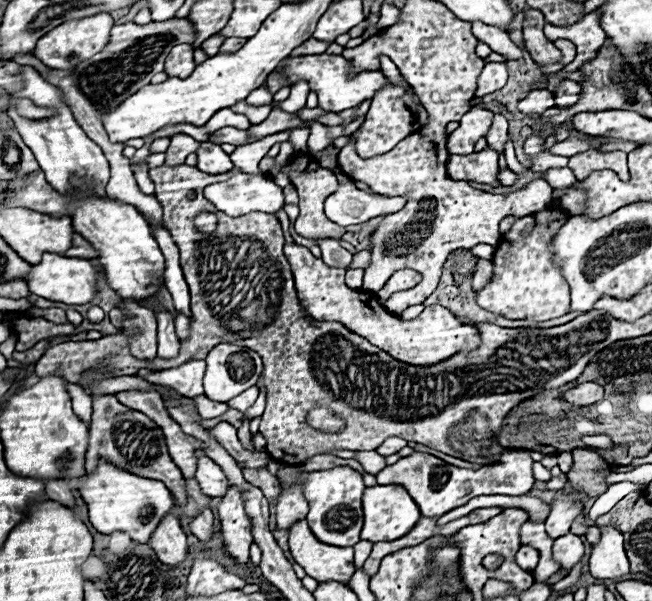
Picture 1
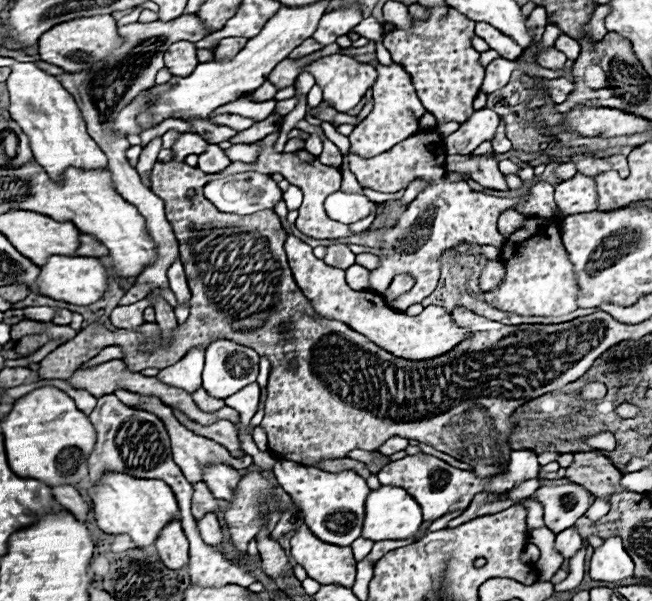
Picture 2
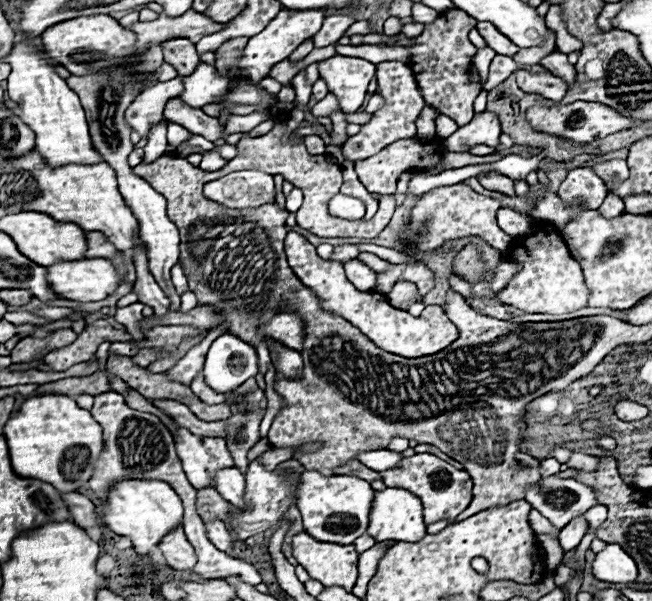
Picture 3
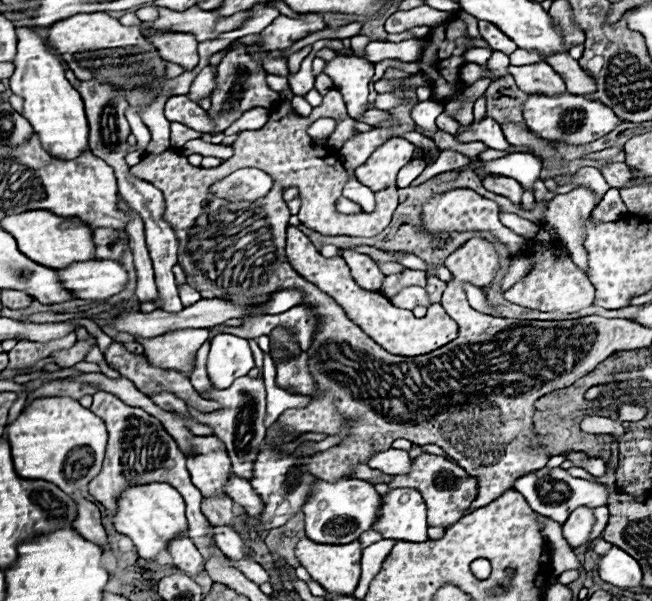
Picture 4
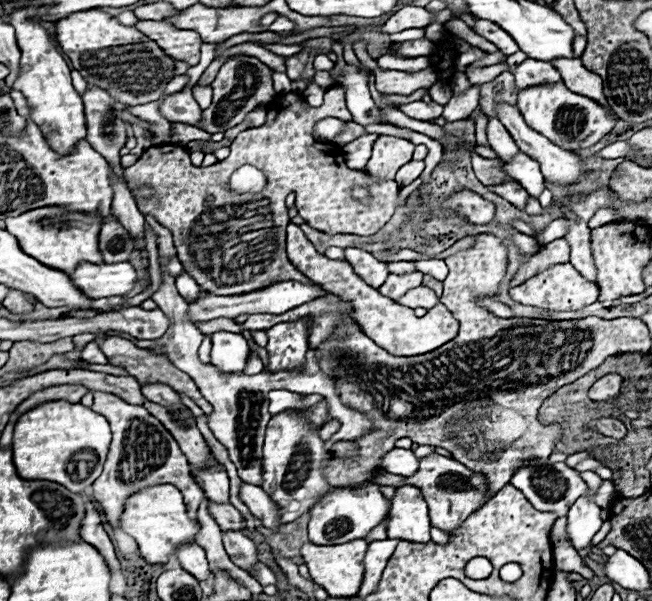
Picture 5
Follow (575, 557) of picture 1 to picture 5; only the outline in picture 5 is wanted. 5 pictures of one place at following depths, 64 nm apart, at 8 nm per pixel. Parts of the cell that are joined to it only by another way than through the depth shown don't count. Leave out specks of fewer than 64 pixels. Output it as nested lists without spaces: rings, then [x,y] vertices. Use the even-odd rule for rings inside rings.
[[[578,498],[574,506],[568,510],[568,524],[566,532],[576,550],[588,548],[592,536],[600,530],[602,518],[600,518],[600,506],[590,502],[588,498]]]

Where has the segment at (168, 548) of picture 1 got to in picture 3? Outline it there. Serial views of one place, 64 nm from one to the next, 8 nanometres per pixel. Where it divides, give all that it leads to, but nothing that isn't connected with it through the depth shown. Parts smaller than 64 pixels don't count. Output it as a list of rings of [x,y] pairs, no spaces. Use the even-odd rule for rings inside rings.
[[[182,526],[170,530],[158,544],[168,566],[174,570],[192,570],[196,564],[196,554],[192,544],[186,540]]]

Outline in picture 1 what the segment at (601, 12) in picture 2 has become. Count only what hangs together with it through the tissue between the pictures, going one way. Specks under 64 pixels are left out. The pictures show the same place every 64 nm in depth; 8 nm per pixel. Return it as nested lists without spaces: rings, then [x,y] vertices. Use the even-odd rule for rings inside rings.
[[[598,12],[586,14],[582,20],[578,20],[574,26],[568,26],[568,28],[546,24],[544,34],[550,42],[554,42],[558,38],[566,38],[566,40],[574,42],[576,52],[578,52],[576,58],[568,66],[564,66],[558,74],[550,76],[550,80],[548,80],[548,90],[550,92],[556,92],[558,86],[560,86],[558,82],[564,82],[568,78],[568,74],[578,72],[586,62],[590,62],[598,54],[602,42],[606,40],[606,36],[602,36],[602,28],[598,26]]]

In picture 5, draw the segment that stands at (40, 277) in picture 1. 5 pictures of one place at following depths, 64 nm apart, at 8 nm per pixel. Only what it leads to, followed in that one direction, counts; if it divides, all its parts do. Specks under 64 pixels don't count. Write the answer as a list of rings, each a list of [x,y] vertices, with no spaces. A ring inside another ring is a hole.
[[[80,262],[68,276],[72,284],[78,290],[82,290],[84,296],[94,300],[122,296],[130,292],[136,282],[136,272],[128,262],[114,262],[114,264]]]

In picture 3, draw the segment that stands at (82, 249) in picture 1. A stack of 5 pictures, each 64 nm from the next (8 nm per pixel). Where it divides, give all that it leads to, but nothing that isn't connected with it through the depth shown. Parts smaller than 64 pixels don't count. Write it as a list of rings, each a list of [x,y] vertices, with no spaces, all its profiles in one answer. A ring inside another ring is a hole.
[[[88,232],[86,244],[88,244],[86,250],[88,258],[114,258],[118,254],[118,250],[110,242],[106,242],[106,238],[100,232]]]

